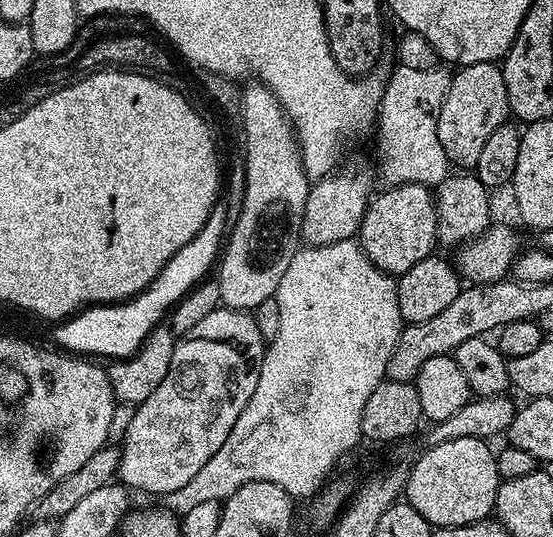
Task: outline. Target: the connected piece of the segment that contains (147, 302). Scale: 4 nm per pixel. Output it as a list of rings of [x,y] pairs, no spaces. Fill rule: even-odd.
[[[223,204],[212,207],[206,224],[178,252],[165,264],[162,272],[135,298],[129,298],[119,304],[96,304],[91,308],[84,308],[75,316],[61,321],[56,330],[57,347],[68,352],[75,352],[80,356],[96,356],[105,354],[108,360],[127,358],[136,353],[155,326],[161,325],[160,318],[169,313],[172,307],[205,277],[208,269],[213,269],[218,255],[222,250],[222,243],[226,238],[226,227],[230,222],[228,210]],[[213,261],[213,262],[212,262]]]

